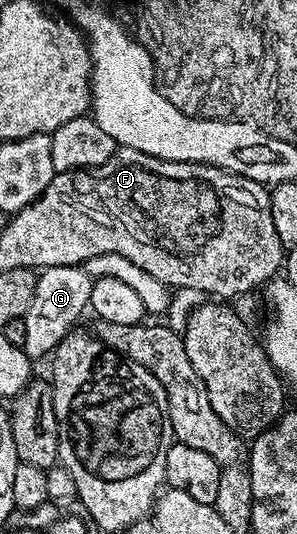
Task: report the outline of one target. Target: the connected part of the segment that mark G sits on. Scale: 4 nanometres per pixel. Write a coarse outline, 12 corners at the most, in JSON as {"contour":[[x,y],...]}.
{"contour":[[46,268],[24,315],[33,362],[63,342],[89,308],[94,277]]}

